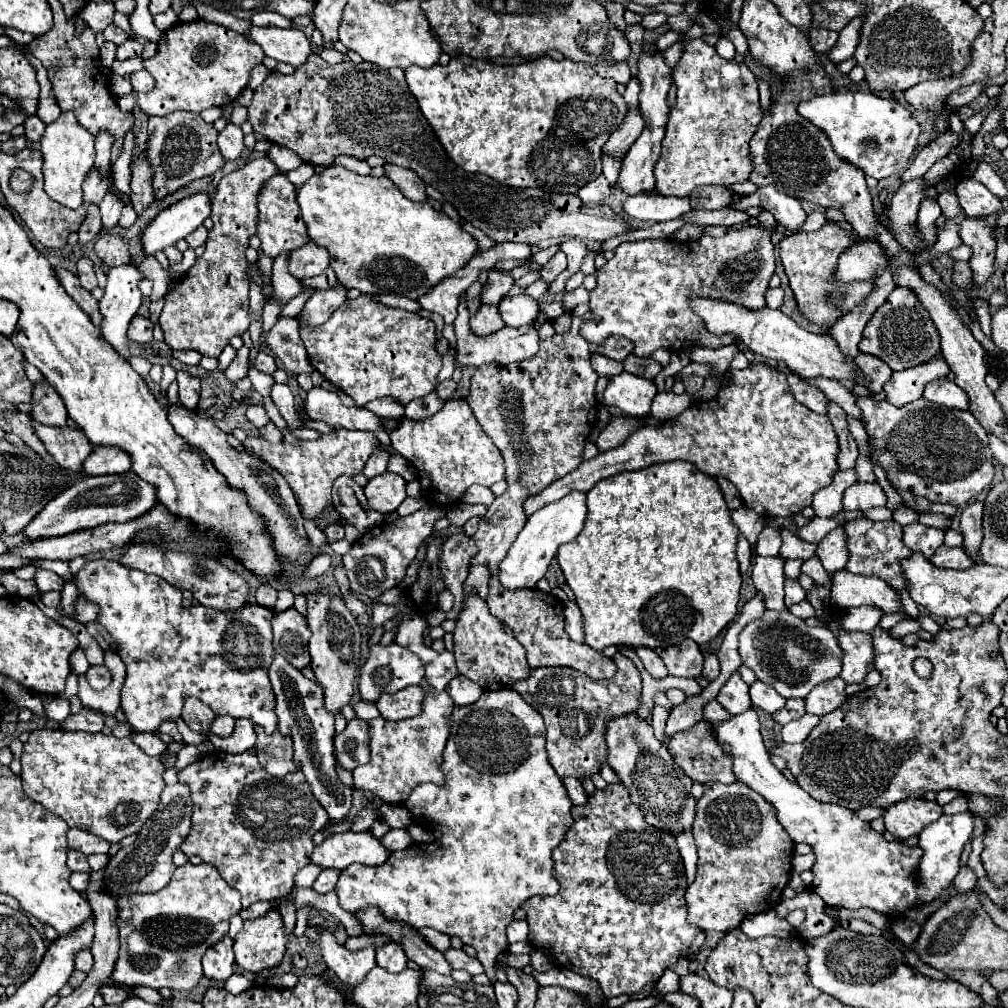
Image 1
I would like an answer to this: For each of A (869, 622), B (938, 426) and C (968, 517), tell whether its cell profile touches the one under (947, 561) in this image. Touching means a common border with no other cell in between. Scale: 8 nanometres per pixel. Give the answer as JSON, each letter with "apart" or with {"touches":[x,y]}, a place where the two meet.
{"A":"apart","B":"apart","C":{"touches":[968,553]}}

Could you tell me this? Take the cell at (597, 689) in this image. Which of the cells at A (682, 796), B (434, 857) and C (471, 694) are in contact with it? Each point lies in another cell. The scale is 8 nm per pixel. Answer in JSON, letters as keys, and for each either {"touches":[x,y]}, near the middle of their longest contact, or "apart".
{"A":{"touches":[605,730]},"B":{"touches":[544,729]},"C":"apart"}

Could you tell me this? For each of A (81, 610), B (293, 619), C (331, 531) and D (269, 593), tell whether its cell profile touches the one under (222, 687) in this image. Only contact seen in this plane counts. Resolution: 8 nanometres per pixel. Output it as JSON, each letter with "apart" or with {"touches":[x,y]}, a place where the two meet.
{"A":{"touches":[92,601]},"B":{"touches":[272,632]},"C":"apart","D":{"touches":[263,605]}}

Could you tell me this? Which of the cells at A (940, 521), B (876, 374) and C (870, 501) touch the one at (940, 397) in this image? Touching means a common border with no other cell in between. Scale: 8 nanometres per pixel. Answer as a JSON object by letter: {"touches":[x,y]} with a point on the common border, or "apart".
{"A":"apart","B":"apart","C":"apart"}

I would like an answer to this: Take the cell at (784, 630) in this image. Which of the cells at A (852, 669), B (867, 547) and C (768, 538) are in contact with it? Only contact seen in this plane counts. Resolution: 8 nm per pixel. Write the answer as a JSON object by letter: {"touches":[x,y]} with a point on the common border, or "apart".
{"A":{"touches":[838,644]},"B":"apart","C":"apart"}

